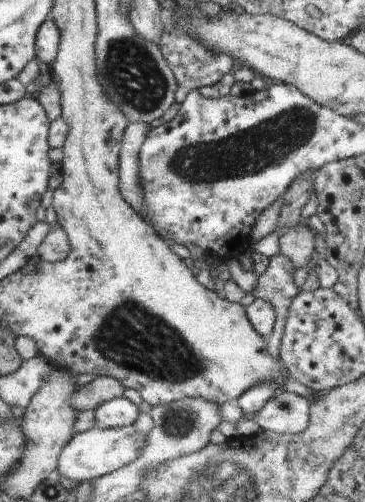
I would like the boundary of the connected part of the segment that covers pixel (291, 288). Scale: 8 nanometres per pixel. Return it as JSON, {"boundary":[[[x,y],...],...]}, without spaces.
{"boundary":[[[279,253],[270,259],[265,273],[259,275],[255,289],[250,292],[255,298],[263,299],[271,303],[271,307],[275,307],[277,319],[271,335],[267,338],[267,351],[273,359],[279,357],[280,341],[283,337],[289,305],[301,291],[295,285],[295,270],[291,261],[283,253]]]}

